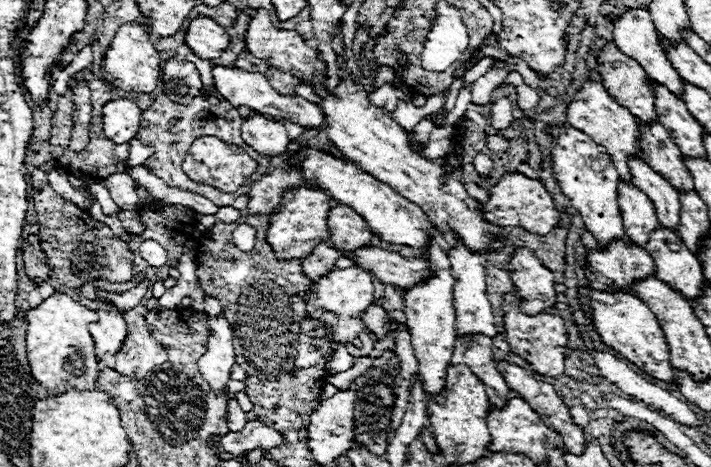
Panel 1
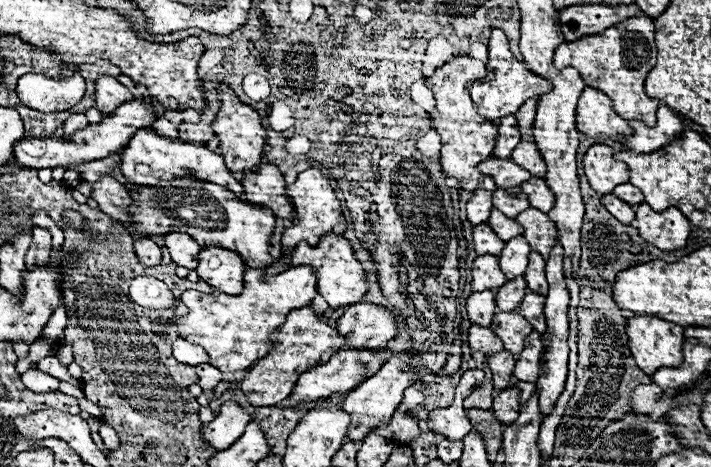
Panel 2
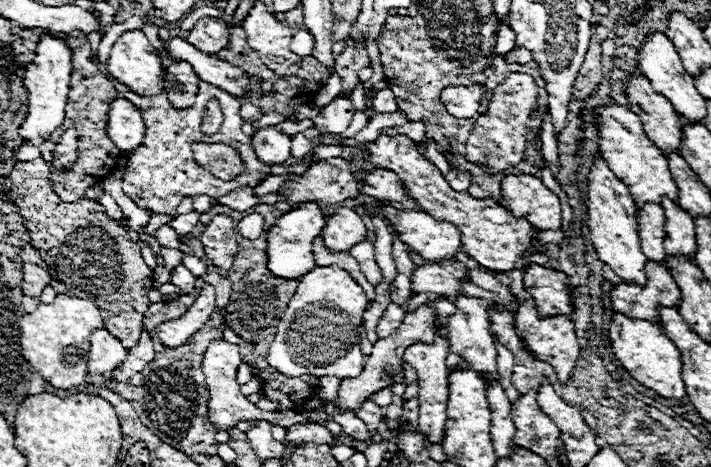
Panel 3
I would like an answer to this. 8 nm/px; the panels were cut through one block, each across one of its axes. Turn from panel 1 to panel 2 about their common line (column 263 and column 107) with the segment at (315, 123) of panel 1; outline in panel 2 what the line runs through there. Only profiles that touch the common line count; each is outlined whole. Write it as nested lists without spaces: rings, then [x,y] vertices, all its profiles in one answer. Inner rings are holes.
[[[104,74],[96,80],[94,96],[96,96],[96,108],[104,114],[114,112],[122,102],[134,100],[134,96],[126,86],[122,86],[114,76],[104,76]]]

